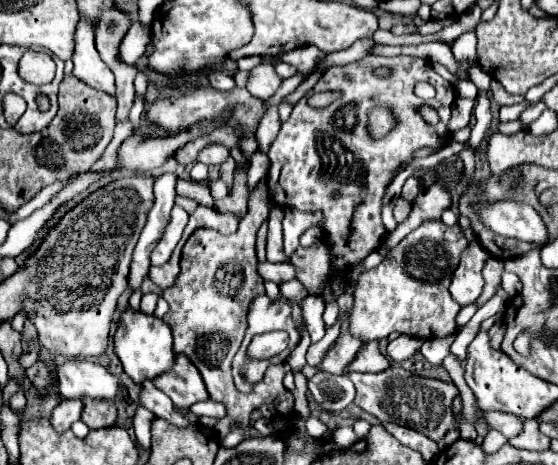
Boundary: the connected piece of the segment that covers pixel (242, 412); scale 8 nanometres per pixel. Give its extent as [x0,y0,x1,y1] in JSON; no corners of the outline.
[162,180,291,440]

